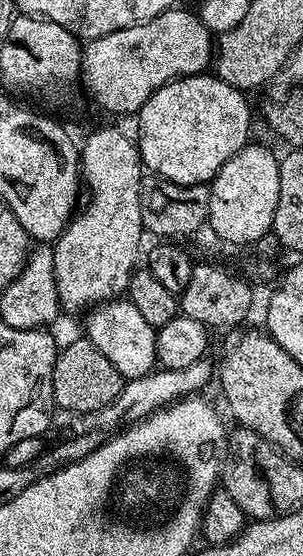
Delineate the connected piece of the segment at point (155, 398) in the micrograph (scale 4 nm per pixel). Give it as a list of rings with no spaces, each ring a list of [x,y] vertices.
[[[203,361],[187,365],[186,369],[167,370],[161,367],[145,374],[143,377],[130,379],[122,386],[119,395],[115,397],[115,401],[109,402],[103,409],[82,412],[74,416],[71,431],[76,435],[82,435],[82,433],[89,431],[102,433],[113,431],[120,428],[124,423],[134,423],[140,419],[145,419],[178,399],[198,394],[200,392],[198,390],[203,388],[211,379],[210,373],[203,371],[204,367]]]

